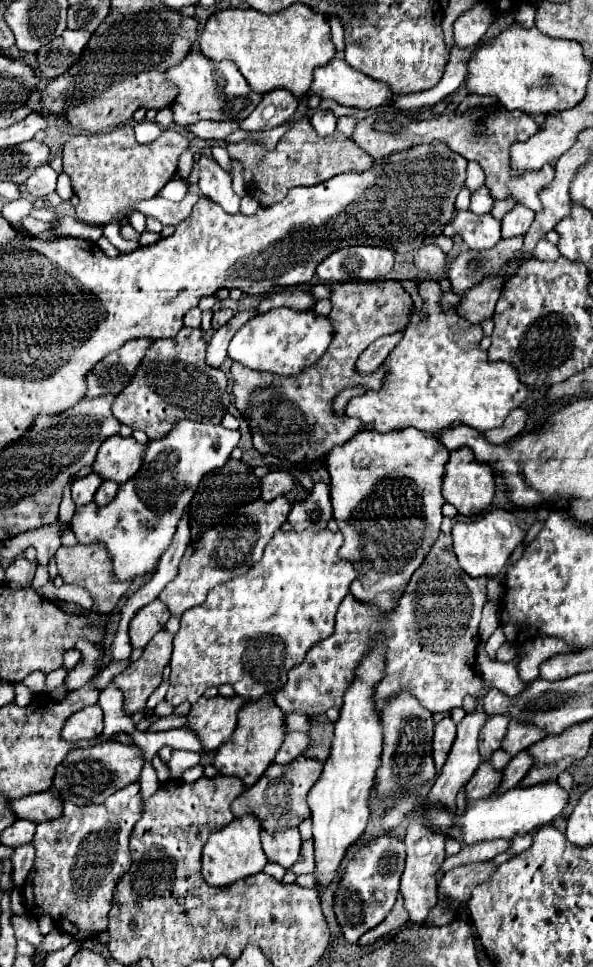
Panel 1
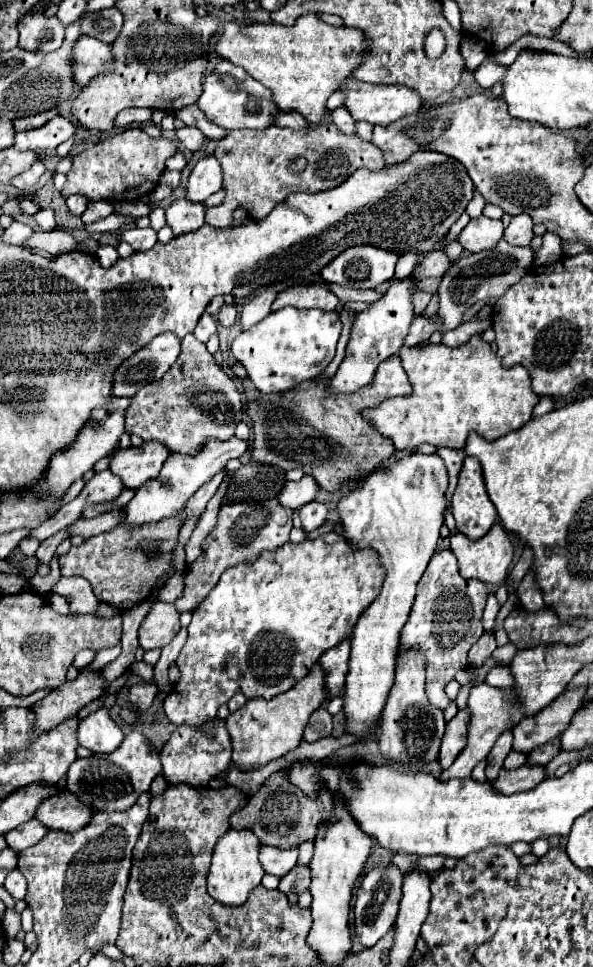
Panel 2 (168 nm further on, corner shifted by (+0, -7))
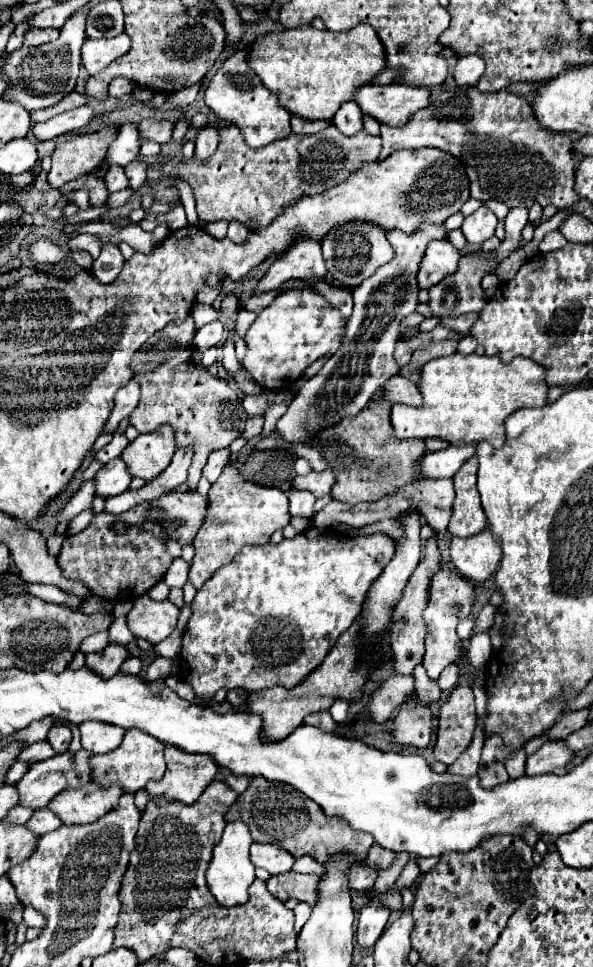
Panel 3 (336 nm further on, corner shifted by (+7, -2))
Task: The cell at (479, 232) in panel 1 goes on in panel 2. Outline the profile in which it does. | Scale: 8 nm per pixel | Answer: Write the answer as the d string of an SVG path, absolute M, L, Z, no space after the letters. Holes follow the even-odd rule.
M480 215L478 219L472 219L466 225L466 229L460 233L458 241L462 247L466 247L466 251L478 253L478 251L496 247L496 243L502 239L502 235L504 235L502 221Z

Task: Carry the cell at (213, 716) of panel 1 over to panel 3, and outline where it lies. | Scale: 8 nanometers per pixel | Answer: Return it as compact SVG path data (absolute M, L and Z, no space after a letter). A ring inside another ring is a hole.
M165 746L167 770L161 780L147 782L149 796L163 796L167 800L181 800L193 804L203 790L215 780L219 766L205 754L185 754L177 746Z

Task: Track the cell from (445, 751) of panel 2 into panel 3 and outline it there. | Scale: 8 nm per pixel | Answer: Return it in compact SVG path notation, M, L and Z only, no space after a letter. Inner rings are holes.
M459 684L439 712L439 732L433 748L435 760L447 766L453 764L457 756L469 746L473 730L475 730L473 690L467 684Z

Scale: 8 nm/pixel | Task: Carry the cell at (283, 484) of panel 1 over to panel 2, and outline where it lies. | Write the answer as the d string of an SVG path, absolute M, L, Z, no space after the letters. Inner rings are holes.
M304 475L300 481L288 481L284 485L284 489L278 495L278 501L288 509L300 509L302 505L314 501L318 491L320 485L316 483L316 479L312 475Z

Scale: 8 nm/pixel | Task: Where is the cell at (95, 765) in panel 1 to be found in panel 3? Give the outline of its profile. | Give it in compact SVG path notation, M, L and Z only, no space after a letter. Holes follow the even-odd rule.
M127 730L117 750L95 754L93 758L89 758L89 764L93 764L93 784L105 788L117 784L123 788L123 792L137 792L139 788L145 788L149 780L159 780L165 772L161 742L157 742L157 738L149 738L149 734L145 734L143 730Z

